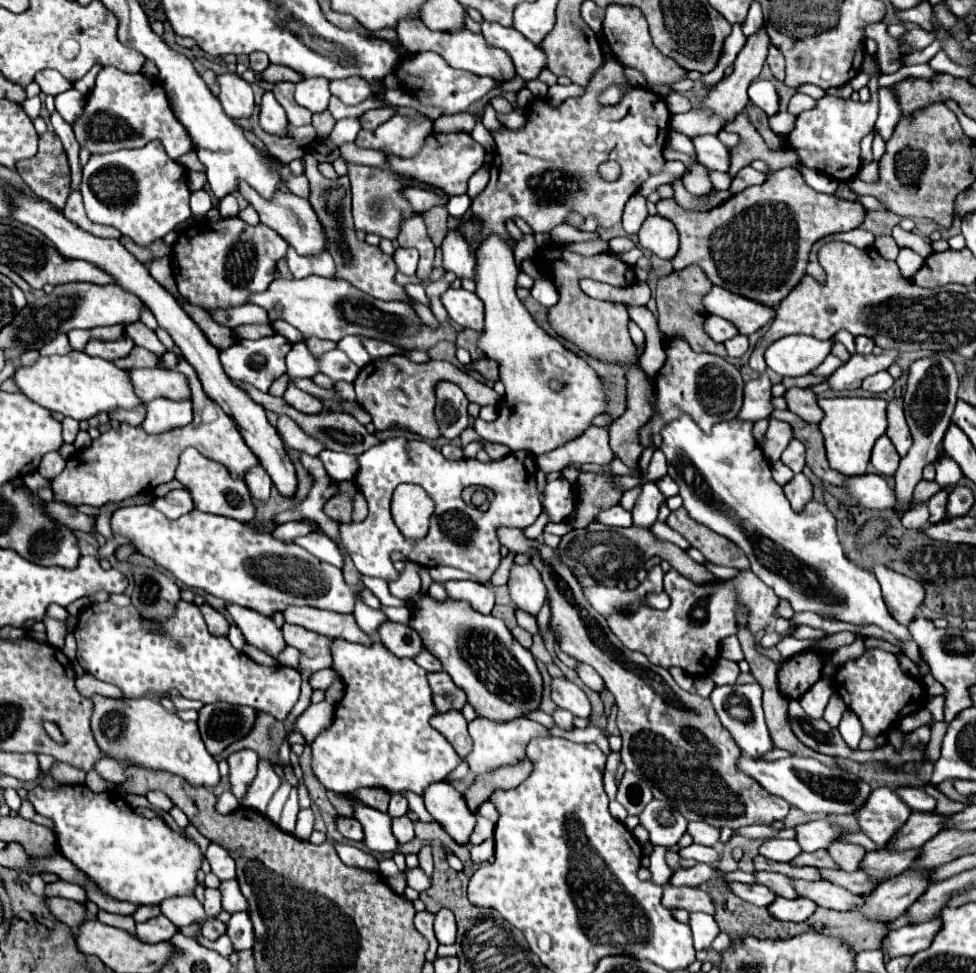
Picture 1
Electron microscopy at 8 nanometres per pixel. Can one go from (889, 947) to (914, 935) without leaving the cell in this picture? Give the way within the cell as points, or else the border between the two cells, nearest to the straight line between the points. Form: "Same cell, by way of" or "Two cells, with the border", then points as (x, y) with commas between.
Same cell, by way of (913, 934)

